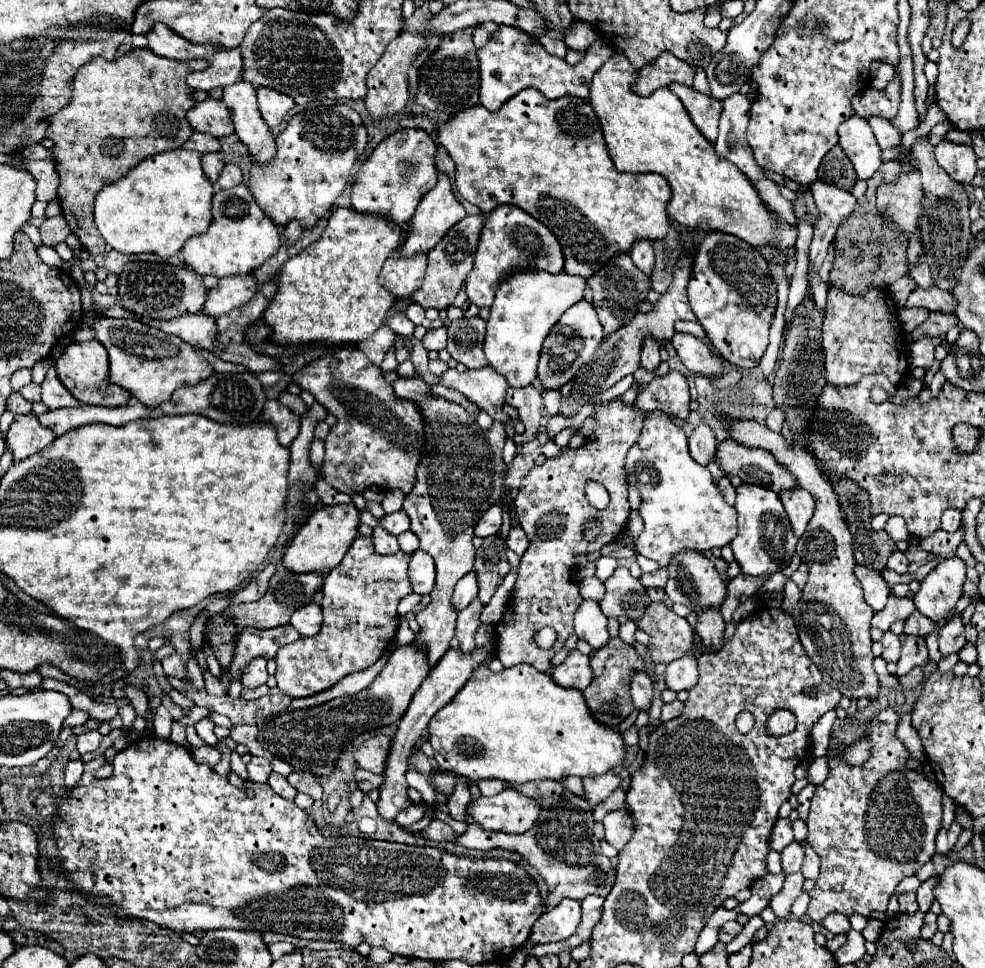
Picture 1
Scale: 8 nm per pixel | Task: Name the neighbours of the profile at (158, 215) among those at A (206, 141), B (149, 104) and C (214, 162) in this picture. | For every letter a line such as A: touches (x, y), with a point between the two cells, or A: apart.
A: touches (192, 150)
B: touches (116, 180)
C: touches (203, 172)

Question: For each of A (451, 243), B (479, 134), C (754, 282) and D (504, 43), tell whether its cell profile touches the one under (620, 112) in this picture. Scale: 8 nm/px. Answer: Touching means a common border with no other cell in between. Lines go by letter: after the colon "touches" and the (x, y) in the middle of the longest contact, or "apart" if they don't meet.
A: apart
B: touches (630, 172)
C: touches (733, 235)
D: touches (595, 73)

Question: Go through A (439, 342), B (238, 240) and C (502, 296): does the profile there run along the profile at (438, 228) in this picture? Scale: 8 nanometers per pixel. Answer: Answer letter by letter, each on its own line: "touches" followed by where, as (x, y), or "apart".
A: apart
B: apart
C: apart

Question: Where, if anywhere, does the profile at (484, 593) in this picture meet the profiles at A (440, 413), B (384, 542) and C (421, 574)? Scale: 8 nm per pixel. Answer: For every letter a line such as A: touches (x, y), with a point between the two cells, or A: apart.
A: touches (474, 559)
B: apart
C: apart

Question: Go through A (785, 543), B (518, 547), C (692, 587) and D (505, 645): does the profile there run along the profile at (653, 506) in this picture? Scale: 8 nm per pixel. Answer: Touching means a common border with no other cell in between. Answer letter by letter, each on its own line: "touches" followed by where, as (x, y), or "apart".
A: touches (736, 524)
B: apart
C: touches (682, 552)
D: touches (631, 447)

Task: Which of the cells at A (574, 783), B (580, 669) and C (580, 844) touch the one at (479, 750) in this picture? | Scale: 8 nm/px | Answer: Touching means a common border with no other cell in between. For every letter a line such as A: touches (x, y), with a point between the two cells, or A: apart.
A: touches (569, 775)
B: touches (562, 686)
C: touches (541, 779)

